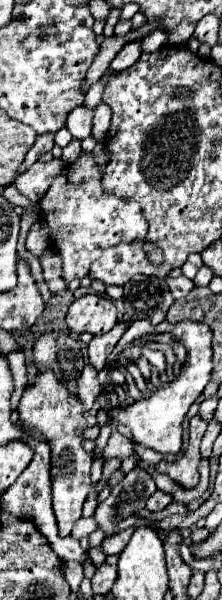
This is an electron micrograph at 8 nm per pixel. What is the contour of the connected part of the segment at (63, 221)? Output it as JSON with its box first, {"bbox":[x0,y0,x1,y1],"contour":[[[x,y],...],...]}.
{"bbox":[40,154,146,284],"contour":[[[80,154],[76,162],[66,164],[66,170],[52,182],[40,204],[42,204],[42,220],[50,228],[50,240],[64,260],[62,278],[66,284],[74,278],[88,276],[90,264],[94,264],[96,258],[104,256],[104,252],[108,252],[110,248],[146,236],[146,220],[140,212],[140,206],[132,200],[132,192],[126,192],[126,188],[120,186],[118,182],[112,184],[112,180],[110,180],[110,192],[102,190],[102,176],[94,164],[94,154]]]}

